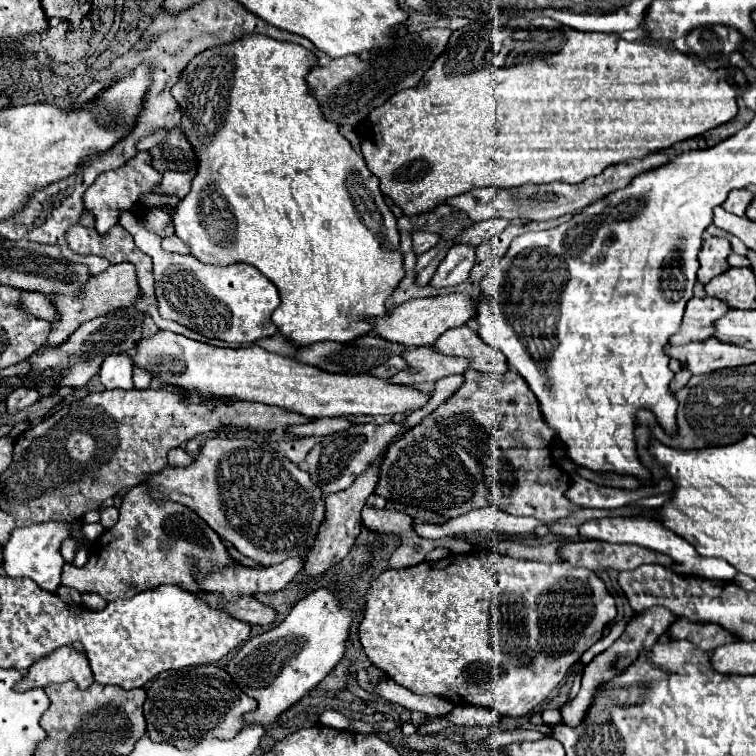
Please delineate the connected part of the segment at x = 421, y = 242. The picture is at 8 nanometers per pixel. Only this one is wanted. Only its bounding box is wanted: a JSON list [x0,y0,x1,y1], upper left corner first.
[411,230,440,255]

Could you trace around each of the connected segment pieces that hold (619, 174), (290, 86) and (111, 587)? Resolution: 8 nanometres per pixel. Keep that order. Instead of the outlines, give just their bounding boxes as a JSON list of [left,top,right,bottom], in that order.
[[445,152,671,222],[171,36,405,348],[61,484,231,602]]

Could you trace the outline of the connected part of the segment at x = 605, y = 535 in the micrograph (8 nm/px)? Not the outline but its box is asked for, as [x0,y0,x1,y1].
[579,516,737,580]

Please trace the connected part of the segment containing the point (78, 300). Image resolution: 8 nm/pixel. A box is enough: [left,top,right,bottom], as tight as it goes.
[49,262,141,346]

